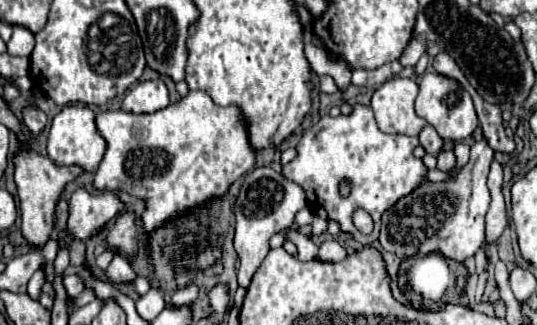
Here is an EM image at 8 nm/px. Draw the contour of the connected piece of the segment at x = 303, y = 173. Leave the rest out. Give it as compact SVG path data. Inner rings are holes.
M357 104L349 116L323 116L317 124L305 130L301 142L297 144L297 158L283 166L283 176L303 186L307 204L315 216L337 220L341 230L349 232L357 242L373 244L379 238L381 214L423 182L427 168L419 158L413 156L415 146L419 146L415 136L381 132L373 110ZM341 178L351 180L349 198L341 198L339 194ZM357 208L369 210L375 222L375 230L369 236L363 236L353 226L351 216Z

